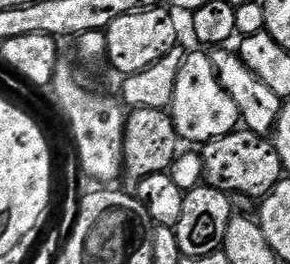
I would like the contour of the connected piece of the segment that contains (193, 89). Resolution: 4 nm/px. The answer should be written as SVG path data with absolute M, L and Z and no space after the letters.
M205 50L197 51L201 52L190 51L183 66L179 66L179 79L175 81L175 98L167 109L173 117L177 134L189 146L203 146L215 138L223 138L238 131L241 124L241 115L231 99L231 94L227 94L223 86L219 86L212 55Z

